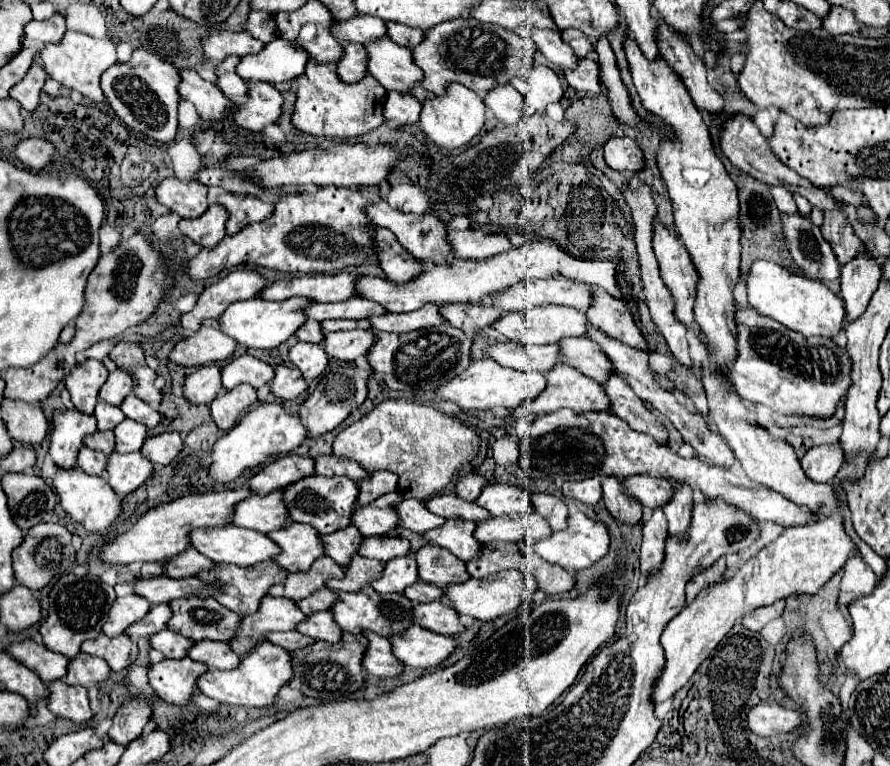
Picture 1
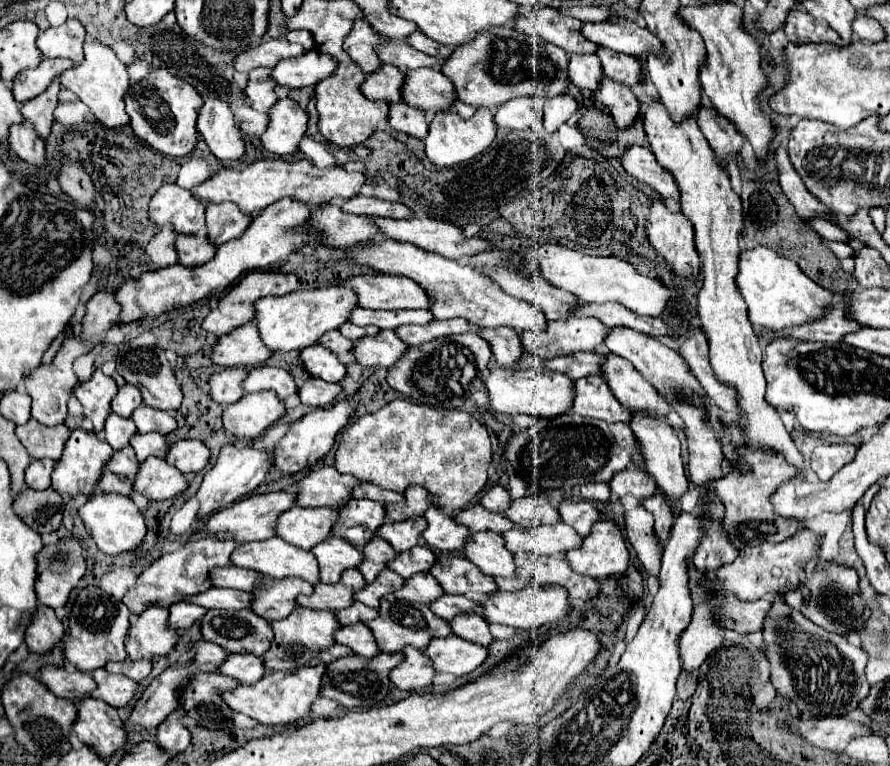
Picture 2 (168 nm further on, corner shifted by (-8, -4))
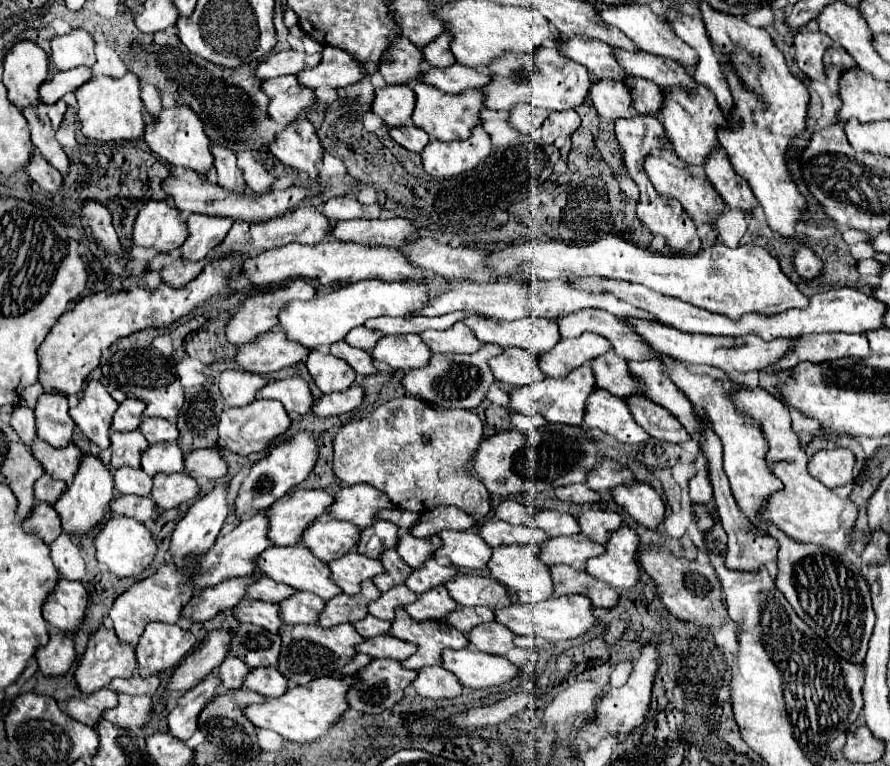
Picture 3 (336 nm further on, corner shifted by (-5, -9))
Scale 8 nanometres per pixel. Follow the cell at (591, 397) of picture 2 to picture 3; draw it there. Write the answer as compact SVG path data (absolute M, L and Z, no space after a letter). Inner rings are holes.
M598 389L594 395L590 395L584 423L616 437L622 443L640 443L648 439L648 433L632 419L624 399L610 395L606 389Z

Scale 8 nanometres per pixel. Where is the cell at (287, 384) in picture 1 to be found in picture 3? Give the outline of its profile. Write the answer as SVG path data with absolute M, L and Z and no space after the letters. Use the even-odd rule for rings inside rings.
M358 385L348 387L346 391L334 391L334 393L324 393L320 399L314 401L312 413L320 417L328 415L342 415L348 411L354 411L360 407L364 399L364 389Z

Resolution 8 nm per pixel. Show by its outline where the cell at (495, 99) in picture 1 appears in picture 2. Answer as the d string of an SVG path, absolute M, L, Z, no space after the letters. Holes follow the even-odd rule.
M513 98L499 106L495 124L509 130L539 130L543 124L543 102L539 98Z

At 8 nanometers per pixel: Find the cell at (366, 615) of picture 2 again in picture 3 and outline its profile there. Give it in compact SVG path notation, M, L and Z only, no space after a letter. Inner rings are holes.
M366 615L364 619L360 619L358 623L352 623L354 629L364 637L378 637L378 635L386 635L388 629L390 629L390 621L382 621L382 619L376 619L372 615Z

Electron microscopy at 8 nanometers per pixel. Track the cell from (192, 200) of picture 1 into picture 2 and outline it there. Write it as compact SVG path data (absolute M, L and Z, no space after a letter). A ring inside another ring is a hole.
M177 184L161 186L149 202L149 220L161 228L171 224L179 234L205 234L205 204L197 202L189 190Z

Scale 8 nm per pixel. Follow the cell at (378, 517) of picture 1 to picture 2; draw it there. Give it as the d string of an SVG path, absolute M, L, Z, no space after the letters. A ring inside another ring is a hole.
M417 518L409 522L387 522L385 526L381 526L377 534L385 538L397 552L407 552L419 544L419 536L423 534L425 528L427 528L427 520Z

